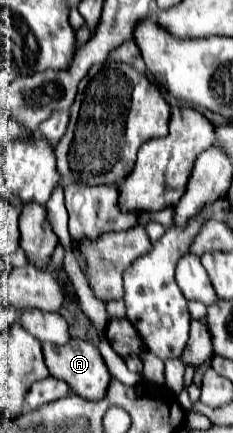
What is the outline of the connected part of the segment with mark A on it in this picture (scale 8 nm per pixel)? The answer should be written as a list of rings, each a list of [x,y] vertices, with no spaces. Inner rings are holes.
[[[74,338],[66,346],[42,344],[42,350],[44,350],[44,362],[46,362],[50,376],[64,380],[74,394],[78,394],[80,398],[90,400],[90,402],[96,402],[106,394],[108,384],[112,380],[112,374],[108,372],[108,366],[100,354],[100,350],[94,344],[80,340],[80,338]]]

